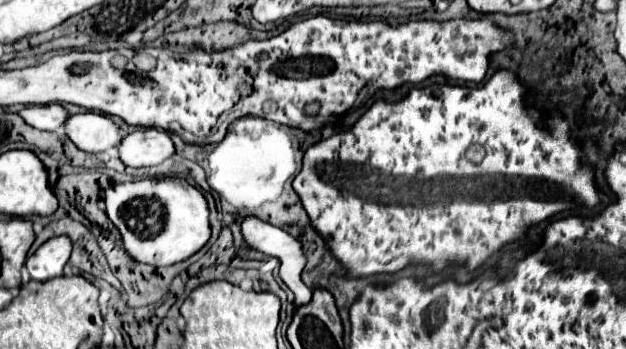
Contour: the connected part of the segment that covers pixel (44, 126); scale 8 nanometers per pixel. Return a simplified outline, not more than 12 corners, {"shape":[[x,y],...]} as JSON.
{"shape":[[31,105],[17,115],[41,131],[63,131],[63,105]]}

